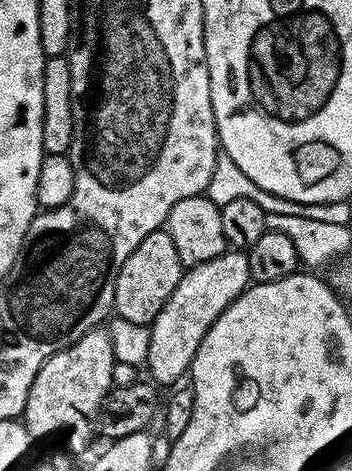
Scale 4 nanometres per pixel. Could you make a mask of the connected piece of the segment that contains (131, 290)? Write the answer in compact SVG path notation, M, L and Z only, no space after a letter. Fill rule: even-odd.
M162 229L143 237L135 253L123 261L117 274L115 297L111 302L111 307L117 310L116 318L131 321L138 329L151 324L179 285L182 272L179 253L175 253L175 241L171 241L168 230Z

